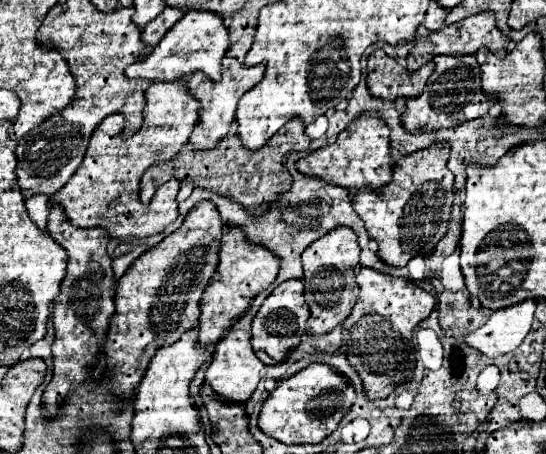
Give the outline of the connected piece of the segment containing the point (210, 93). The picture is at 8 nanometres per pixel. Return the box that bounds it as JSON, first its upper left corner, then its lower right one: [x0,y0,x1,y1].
[186,58,264,150]

